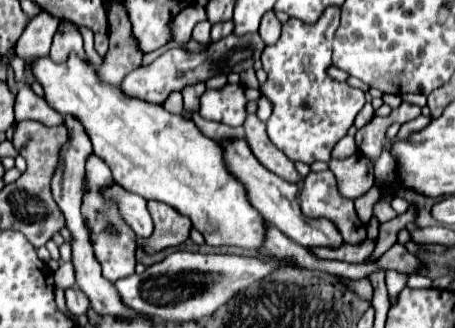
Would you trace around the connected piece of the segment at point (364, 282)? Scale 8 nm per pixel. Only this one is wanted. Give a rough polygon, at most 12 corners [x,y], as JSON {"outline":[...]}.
{"outline":[[368,279],[348,281],[358,297],[372,297],[372,285]]}

